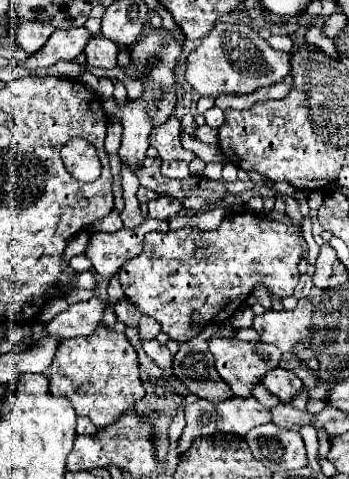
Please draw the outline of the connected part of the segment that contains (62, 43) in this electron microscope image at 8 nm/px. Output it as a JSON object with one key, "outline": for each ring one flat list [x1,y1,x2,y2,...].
{"outline":[[71,28,71,30,55,30,47,44,31,54,27,60,21,60,19,66,27,68,27,70,37,70,37,68,47,68,53,66,59,60,75,60,85,44,89,42,91,32,87,28]]}

